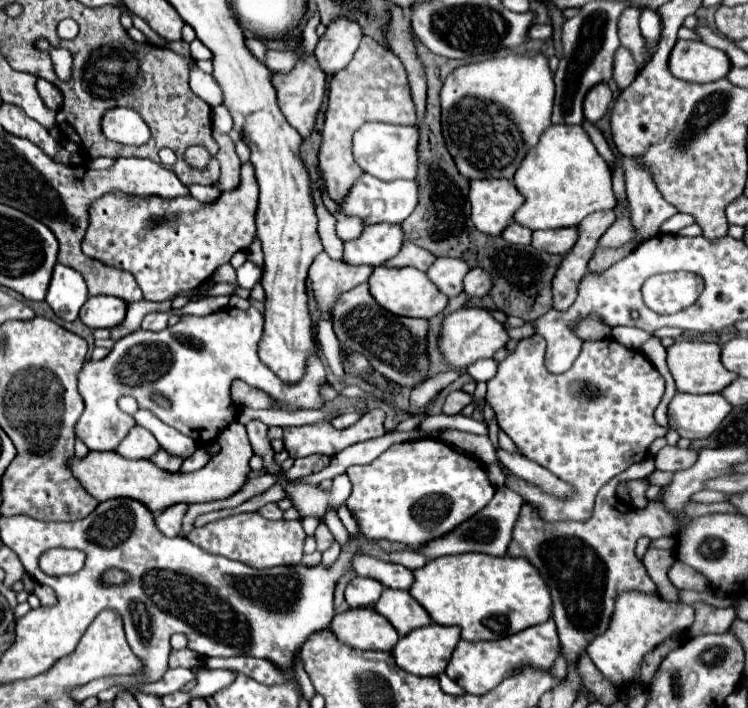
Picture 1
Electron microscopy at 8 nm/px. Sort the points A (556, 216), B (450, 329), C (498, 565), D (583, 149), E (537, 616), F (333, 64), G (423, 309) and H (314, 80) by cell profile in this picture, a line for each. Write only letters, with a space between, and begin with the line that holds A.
A D
B
C E
F
G
H

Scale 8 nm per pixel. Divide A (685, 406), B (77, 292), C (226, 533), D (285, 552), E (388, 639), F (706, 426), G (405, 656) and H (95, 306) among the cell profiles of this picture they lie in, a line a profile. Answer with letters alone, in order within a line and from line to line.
A F
B
C D
E
G
H

